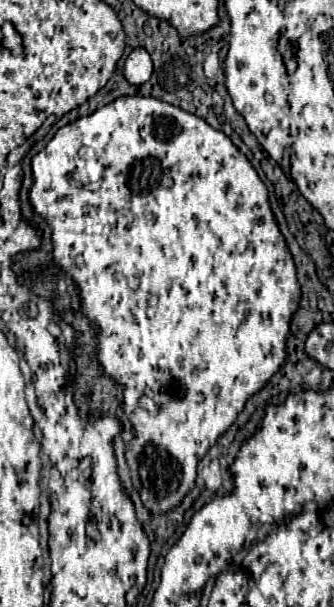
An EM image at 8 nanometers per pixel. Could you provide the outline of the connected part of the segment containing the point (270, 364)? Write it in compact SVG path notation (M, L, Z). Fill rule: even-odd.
M121 96L111 104L95 110L87 118L77 118L67 126L59 128L47 146L37 152L31 160L33 186L29 188L29 204L37 216L41 216L51 228L51 268L55 266L61 274L69 276L79 288L81 314L91 322L97 332L95 358L105 370L105 376L123 386L121 408L131 422L133 438L127 446L125 460L133 488L139 492L143 506L151 514L165 514L179 506L185 496L195 488L197 464L209 452L209 448L225 434L239 418L245 402L263 390L271 376L287 360L287 338L291 318L299 308L301 288L297 282L297 270L287 242L279 230L279 224L271 212L269 192L257 170L245 154L225 136L221 130L209 126L203 118L189 114L173 104L145 96ZM149 396L155 402L153 412L139 408L139 398Z

